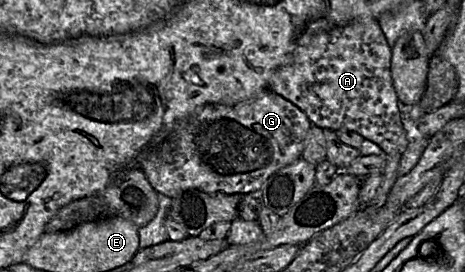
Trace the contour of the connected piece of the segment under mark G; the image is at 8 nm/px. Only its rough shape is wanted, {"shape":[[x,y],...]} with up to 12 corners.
{"shape":[[271,90],[207,103],[140,154],[154,190],[257,193],[311,125]]}

